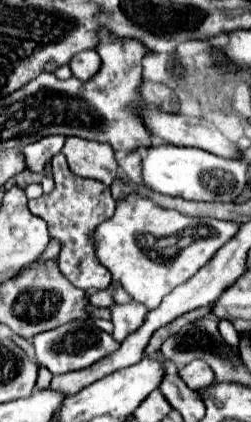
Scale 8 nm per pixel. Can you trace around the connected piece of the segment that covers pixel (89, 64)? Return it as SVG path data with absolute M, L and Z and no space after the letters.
M81 51L71 59L71 71L77 79L81 81L89 81L89 77L93 77L97 73L97 69L101 67L101 57L97 51Z

